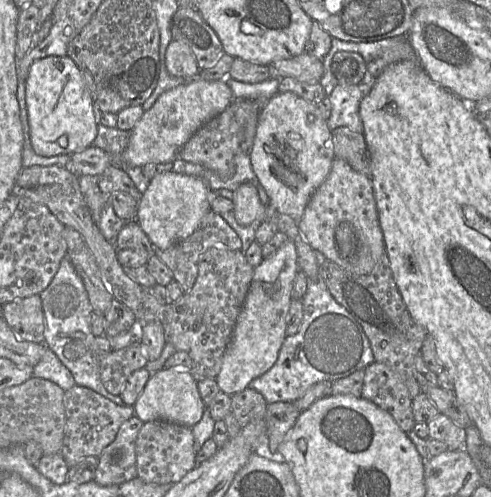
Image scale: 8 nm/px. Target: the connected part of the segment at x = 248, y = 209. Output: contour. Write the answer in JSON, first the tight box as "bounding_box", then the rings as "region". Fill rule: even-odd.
{"bounding_box":[233,184,264,226],"region":[[[241,184],[233,194],[233,213],[240,225],[247,226],[255,220],[264,221],[264,205],[259,198],[257,188],[253,184]]]}

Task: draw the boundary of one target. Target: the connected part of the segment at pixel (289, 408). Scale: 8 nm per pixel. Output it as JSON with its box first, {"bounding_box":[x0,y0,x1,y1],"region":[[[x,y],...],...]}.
{"bounding_box":[265,402,300,452],"region":[[[275,402],[267,405],[265,420],[271,452],[277,450],[287,432],[294,426],[300,413],[293,402]]]}

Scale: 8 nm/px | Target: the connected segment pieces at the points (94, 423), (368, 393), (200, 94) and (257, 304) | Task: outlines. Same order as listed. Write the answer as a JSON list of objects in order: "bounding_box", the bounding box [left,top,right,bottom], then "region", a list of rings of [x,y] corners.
[{"bounding_box":[60,385,135,467],"region":[[[75,385],[64,393],[65,432],[60,453],[68,467],[87,456],[98,457],[112,443],[123,422],[135,415],[133,406],[119,406],[95,391]]]},{"bounding_box":[361,361,416,433],"region":[[[374,361],[364,368],[361,397],[389,412],[405,433],[413,429],[416,422],[408,389],[386,364]]]},{"bounding_box":[122,75,234,167],"region":[[[199,75],[186,85],[179,85],[161,94],[153,106],[144,112],[131,131],[122,162],[143,167],[153,162],[173,163],[183,145],[204,124],[226,110],[234,100],[233,93],[223,80],[205,80]]]},{"bounding_box":[216,239,298,395],"region":[[[287,239],[273,256],[264,258],[254,267],[251,284],[224,353],[221,370],[216,377],[216,382],[224,393],[233,395],[243,391],[277,361],[286,338],[286,317],[298,271],[297,251],[290,239]]]}]

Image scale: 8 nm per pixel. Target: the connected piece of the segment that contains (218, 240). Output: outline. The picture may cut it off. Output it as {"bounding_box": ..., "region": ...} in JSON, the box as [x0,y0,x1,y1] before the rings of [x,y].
{"bounding_box":[155,211,242,292],"region":[[[209,211],[201,220],[199,226],[187,239],[181,243],[167,249],[155,249],[155,253],[161,261],[172,271],[174,280],[176,280],[182,287],[183,292],[189,292],[196,281],[198,275],[198,263],[200,257],[211,247],[221,246],[229,248],[230,250],[240,250],[242,242],[240,237],[231,228],[231,226],[213,211]]]}

